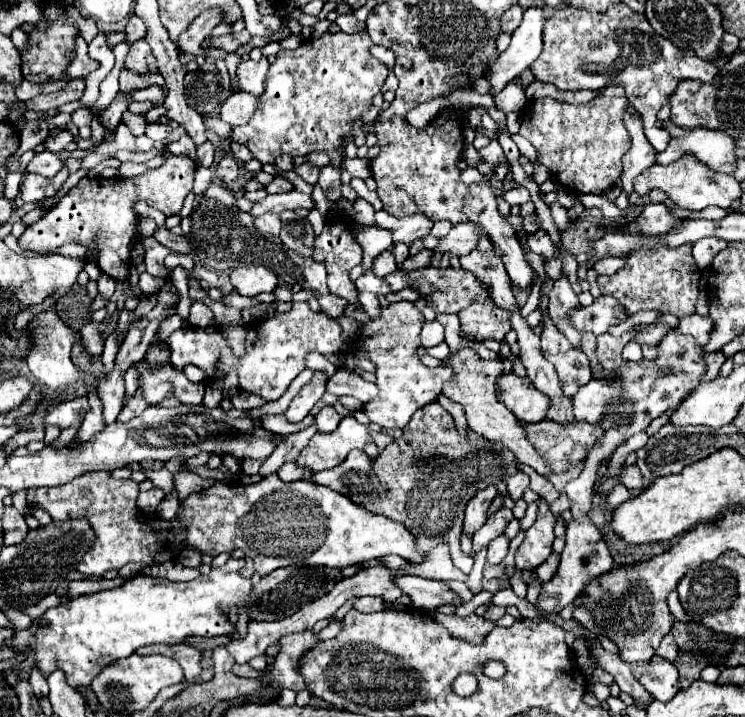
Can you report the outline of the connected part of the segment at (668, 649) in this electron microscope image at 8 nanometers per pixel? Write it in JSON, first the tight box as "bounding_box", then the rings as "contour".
{"bounding_box":[656,634,678,660],"contour":[[[668,634],[668,636],[662,640],[662,644],[656,648],[656,654],[662,656],[662,658],[666,658],[666,660],[674,660],[674,654],[678,654],[678,646],[676,646],[672,634]]]}

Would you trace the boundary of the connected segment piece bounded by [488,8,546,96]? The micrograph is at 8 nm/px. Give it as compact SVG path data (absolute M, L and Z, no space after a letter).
M528 8L524 12L522 24L512 32L512 42L508 50L502 52L496 64L492 64L488 70L490 96L502 92L508 82L518 78L540 56L544 20L546 20L546 10L542 8Z

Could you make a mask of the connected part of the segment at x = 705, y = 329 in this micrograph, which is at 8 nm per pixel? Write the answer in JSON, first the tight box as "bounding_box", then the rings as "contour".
{"bounding_box":[678,314,714,346],"contour":[[[694,314],[694,316],[680,318],[678,330],[694,336],[698,340],[698,344],[706,346],[708,340],[710,340],[710,334],[714,330],[714,322],[712,322],[710,316],[698,316],[698,314]]]}

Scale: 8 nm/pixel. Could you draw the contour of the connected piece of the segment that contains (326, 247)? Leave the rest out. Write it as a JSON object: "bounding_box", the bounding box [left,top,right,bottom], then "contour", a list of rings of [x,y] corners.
{"bounding_box":[312,222,362,302],"contour":[[[328,222],[322,234],[314,240],[312,258],[324,262],[328,272],[328,288],[332,294],[348,302],[358,302],[356,286],[350,282],[348,274],[362,262],[362,248],[348,226]]]}

